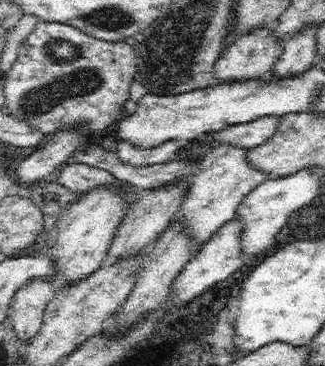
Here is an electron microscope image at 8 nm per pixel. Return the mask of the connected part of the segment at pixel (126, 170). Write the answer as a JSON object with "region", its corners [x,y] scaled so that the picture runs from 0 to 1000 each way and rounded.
{"region":[[[262,385],[231,407],[215,429],[218,440],[265,448],[338,470],[372,497],[418,508],[434,519],[480,516],[505,505],[529,505],[542,495],[572,495],[578,522],[563,544],[554,574],[563,626],[594,653],[603,686],[652,648],[714,593],[726,593],[745,546],[815,489],[831,486],[815,467],[794,467],[760,437],[763,410],[708,391],[677,391],[640,404],[612,437],[529,434],[511,445],[480,451],[425,451],[412,456],[382,445],[348,415],[338,396],[295,396],[283,385]]]}

